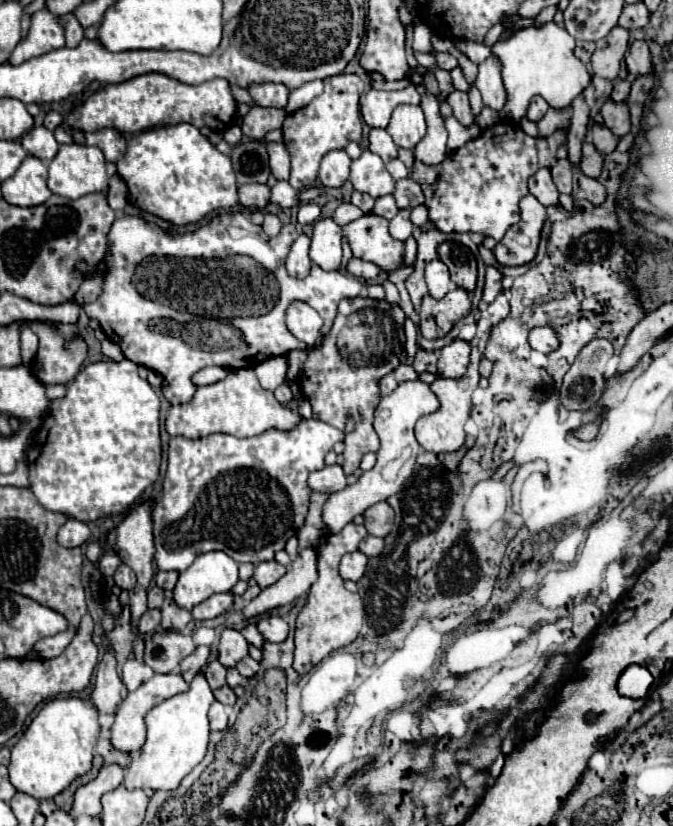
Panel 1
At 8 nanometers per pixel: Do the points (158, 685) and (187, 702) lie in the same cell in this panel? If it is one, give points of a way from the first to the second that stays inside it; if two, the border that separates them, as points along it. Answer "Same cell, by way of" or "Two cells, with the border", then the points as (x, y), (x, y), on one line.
Two cells, with the border (130, 753), (139, 751), (146, 742), (146, 715), (157, 704), (161, 704), (163, 700), (187, 692), (190, 688), (190, 683)

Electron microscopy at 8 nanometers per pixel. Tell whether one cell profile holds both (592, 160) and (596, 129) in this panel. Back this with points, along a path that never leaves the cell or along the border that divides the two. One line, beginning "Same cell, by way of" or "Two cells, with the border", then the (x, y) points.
Two cells, with the border (590, 140), (594, 144), (594, 147), (599, 152), (601, 152), (601, 154), (604, 154), (606, 157)

